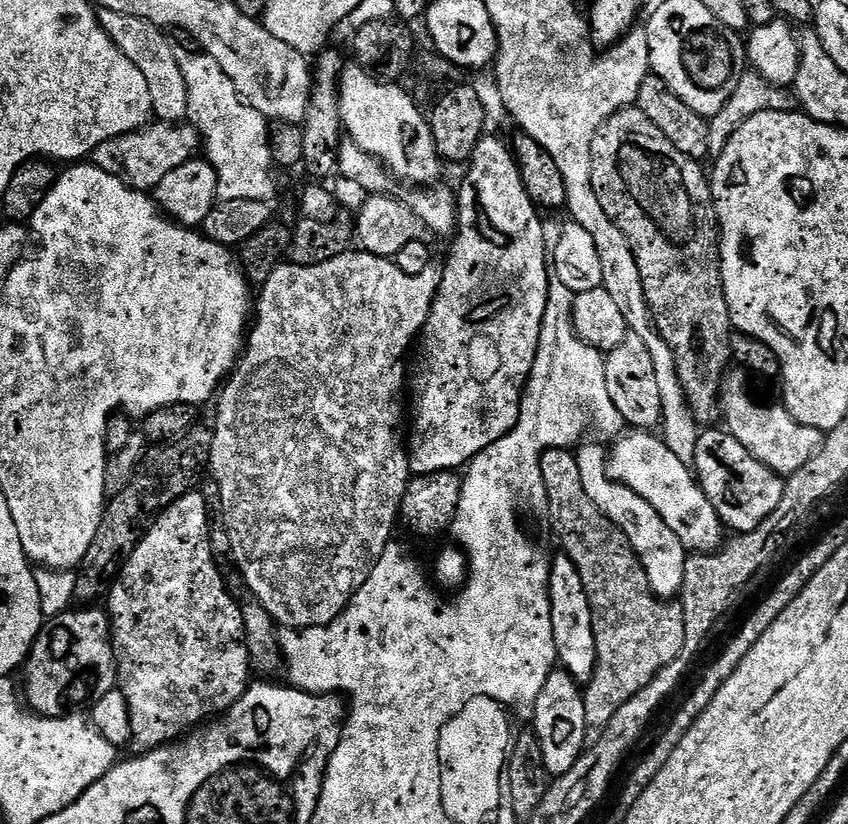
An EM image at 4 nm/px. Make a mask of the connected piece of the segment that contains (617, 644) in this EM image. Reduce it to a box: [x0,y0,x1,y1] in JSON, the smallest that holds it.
[541,448,684,722]

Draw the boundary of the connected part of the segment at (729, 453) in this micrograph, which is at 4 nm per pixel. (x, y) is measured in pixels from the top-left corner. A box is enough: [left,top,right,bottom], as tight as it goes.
[694,442,784,534]

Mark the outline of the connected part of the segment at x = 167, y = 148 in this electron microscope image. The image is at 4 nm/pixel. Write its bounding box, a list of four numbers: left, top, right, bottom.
[90,122,198,190]

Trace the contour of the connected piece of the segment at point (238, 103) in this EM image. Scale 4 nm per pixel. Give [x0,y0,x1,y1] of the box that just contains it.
[179,52,272,174]

